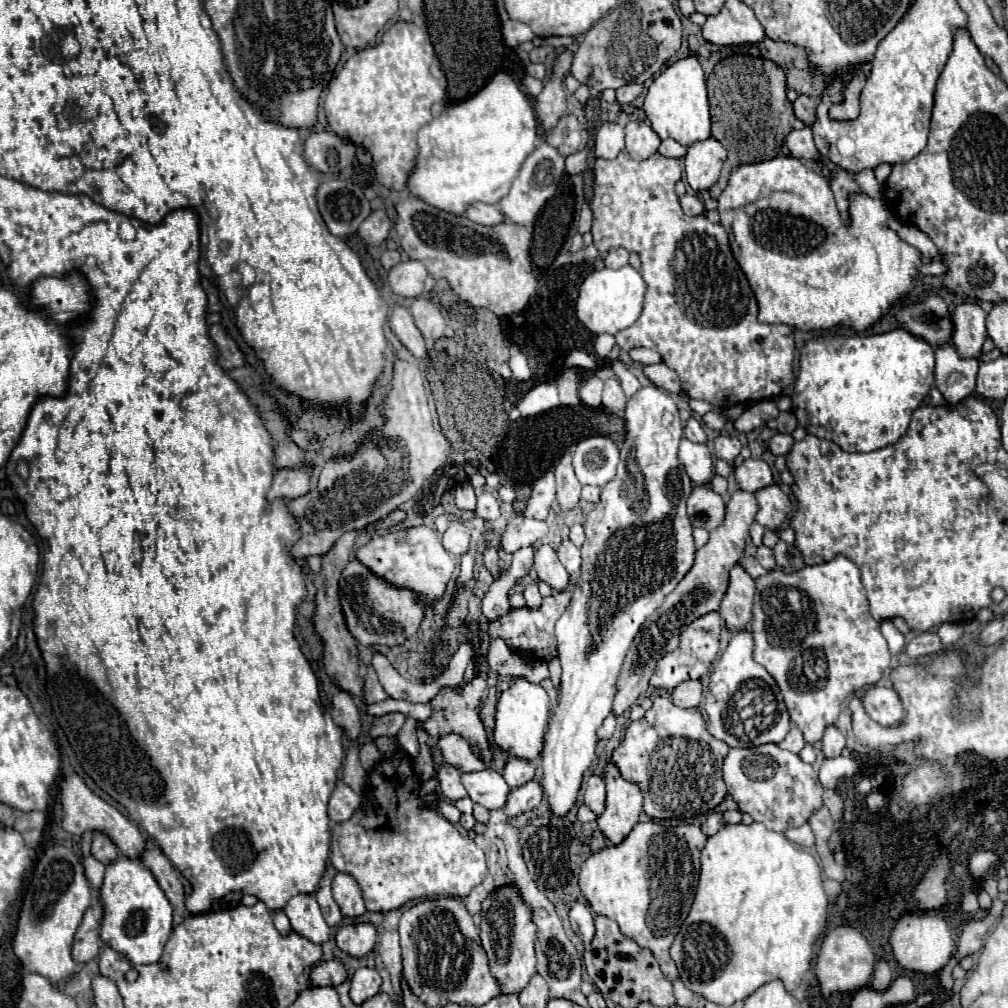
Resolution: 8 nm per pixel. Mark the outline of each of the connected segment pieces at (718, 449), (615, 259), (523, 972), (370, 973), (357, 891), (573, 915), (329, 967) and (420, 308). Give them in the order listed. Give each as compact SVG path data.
M717 435L713 451L715 451L715 457L733 463L741 451L741 441L737 437L731 437L731 435Z
M613 249L607 253L605 257L605 265L611 269L619 269L625 267L629 263L629 251L627 249Z
M499 887L499 891L493 891L487 895L481 903L481 945L487 951L487 957L491 961L491 973L501 983L503 993L517 993L521 991L531 975L535 973L535 939L537 939L537 927L533 923L531 907L523 903L523 897L519 895L517 887Z
M359 967L353 973L349 997L351 997L351 1001L355 1005L361 1005L363 1001L367 1001L373 995L377 995L379 987L381 987L381 977L379 977L377 969L373 969L373 967Z
M337 873L333 879L333 897L337 905L341 907L341 913L347 917L361 917L367 909L363 903L363 893L359 883L347 875L347 873Z
M575 903L571 913L569 913L569 919L571 919L571 929L573 933L587 945L591 943L591 939L595 937L595 925L593 925L593 915L591 915L591 909L587 905L581 905L581 903Z
M331 959L331 961L321 961L319 965L315 965L309 973L309 979L313 985L331 985L337 987L339 983L343 983L343 979L347 977L347 969L341 961Z
M415 297L409 309L413 313L417 329L423 333L423 337L429 343L433 343L439 337L443 337L445 319L443 319L439 307L431 299L427 299L427 297Z

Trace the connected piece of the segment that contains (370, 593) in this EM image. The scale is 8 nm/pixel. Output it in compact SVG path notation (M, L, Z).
M353 559L341 579L341 607L345 613L347 629L353 633L353 637L363 645L403 645L411 635L417 633L423 617L425 617L425 599L419 597L411 589L395 587L393 583L387 583L385 579L377 577L373 571L363 567L357 559Z

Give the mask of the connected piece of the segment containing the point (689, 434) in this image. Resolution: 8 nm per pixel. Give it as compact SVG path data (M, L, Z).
M691 417L691 419L687 421L687 425L685 425L685 437L691 439L691 441L695 441L695 443L705 443L705 441L707 441L707 435L705 435L703 427L701 427L699 421L693 419L693 417Z

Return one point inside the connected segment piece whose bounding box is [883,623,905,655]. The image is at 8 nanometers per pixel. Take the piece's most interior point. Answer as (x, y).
(896, 641)

